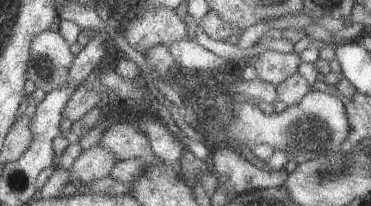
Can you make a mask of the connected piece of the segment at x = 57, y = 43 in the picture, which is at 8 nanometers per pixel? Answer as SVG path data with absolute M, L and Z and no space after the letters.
M44 31L32 41L29 79L46 94L68 87L74 61L70 43L59 32Z

